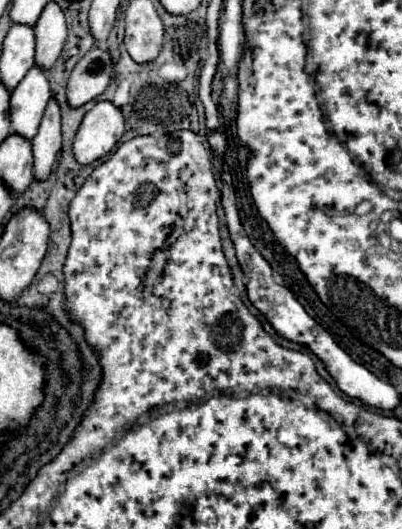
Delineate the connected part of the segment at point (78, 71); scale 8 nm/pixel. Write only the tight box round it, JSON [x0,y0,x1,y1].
[68,47,112,107]

